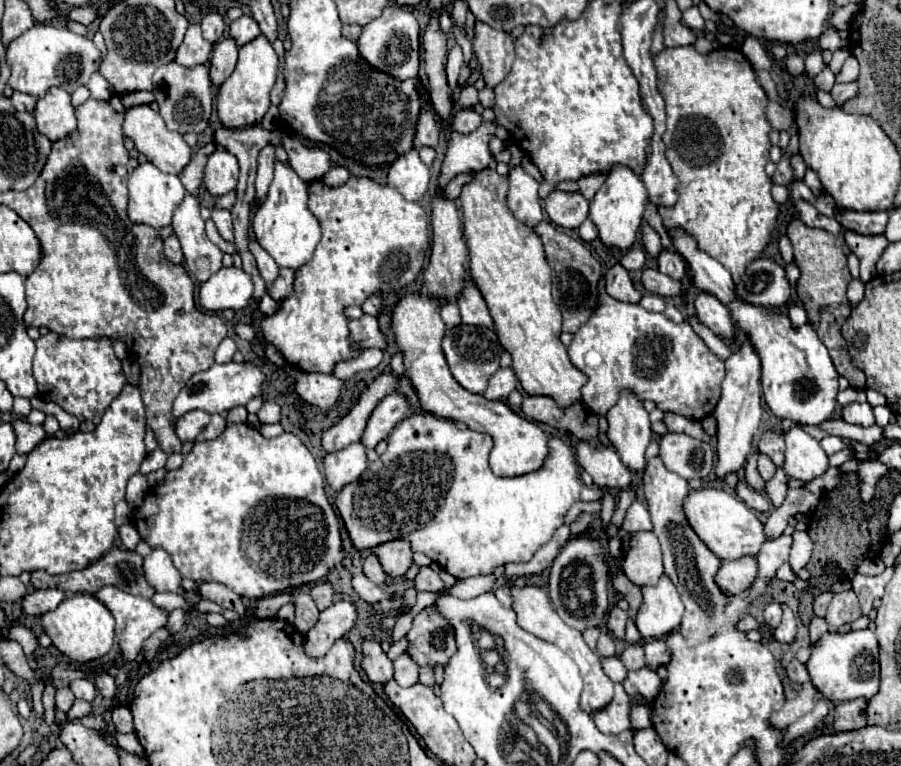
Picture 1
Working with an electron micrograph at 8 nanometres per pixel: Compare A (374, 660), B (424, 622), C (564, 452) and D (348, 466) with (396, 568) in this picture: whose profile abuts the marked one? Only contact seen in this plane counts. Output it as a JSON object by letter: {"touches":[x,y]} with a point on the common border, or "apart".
{"A":"apart","B":"apart","C":{"touches":[394,539]},"D":"apart"}

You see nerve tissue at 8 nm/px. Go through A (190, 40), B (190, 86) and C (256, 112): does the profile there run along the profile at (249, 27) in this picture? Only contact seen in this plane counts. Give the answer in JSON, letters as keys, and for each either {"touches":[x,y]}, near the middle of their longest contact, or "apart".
{"A":"apart","B":"apart","C":{"touches":[251,39]}}

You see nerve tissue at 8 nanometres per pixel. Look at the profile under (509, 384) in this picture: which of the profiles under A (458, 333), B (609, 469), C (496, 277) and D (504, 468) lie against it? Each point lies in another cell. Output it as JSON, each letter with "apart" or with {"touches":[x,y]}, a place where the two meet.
{"A":{"touches":[489,379]},"B":"apart","C":{"touches":[516,376]},"D":{"touches":[493,399]}}

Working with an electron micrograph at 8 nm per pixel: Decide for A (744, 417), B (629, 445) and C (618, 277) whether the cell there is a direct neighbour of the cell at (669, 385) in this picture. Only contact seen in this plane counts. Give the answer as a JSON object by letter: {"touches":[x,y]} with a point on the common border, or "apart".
{"A":{"touches":[720,387]},"B":{"touches":[618,398]},"C":{"touches":[614,297]}}

